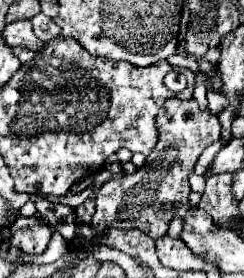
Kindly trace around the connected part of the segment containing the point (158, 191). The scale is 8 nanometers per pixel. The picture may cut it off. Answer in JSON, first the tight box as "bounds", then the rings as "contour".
{"bounds":[91,97,221,239],"contour":[[[171,97],[157,113],[159,139],[147,157],[147,163],[131,175],[119,175],[97,191],[95,215],[91,225],[97,231],[103,229],[139,229],[151,239],[159,239],[167,233],[167,223],[173,219],[165,205],[185,205],[189,201],[189,175],[207,145],[217,141],[221,135],[221,125],[209,109],[201,109],[195,99]]]}

